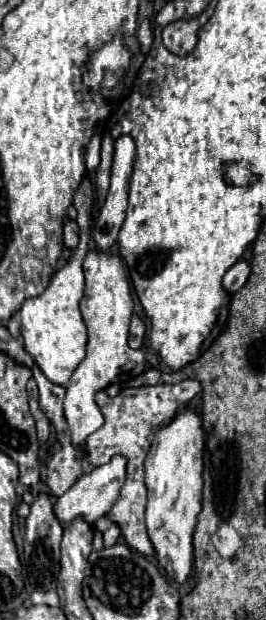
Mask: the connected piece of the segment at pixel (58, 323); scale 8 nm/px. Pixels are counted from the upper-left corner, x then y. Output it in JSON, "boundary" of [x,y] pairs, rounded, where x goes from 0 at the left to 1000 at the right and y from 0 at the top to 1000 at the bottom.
{"boundary":[[[331,287],[308,290],[278,313],[278,332],[293,339],[293,365],[301,365],[301,385],[293,397],[274,405],[271,419],[248,423],[203,445],[188,461],[135,481],[105,481],[83,490],[75,510],[83,510],[83,545],[90,561],[113,574],[128,574],[135,587],[165,600],[165,606],[226,623],[248,623],[286,590],[323,574],[323,523],[301,506],[301,484],[316,477],[316,442],[308,442],[308,419],[331,406],[331,394],[342,384],[346,329],[353,329],[353,310],[346,294]]]}

